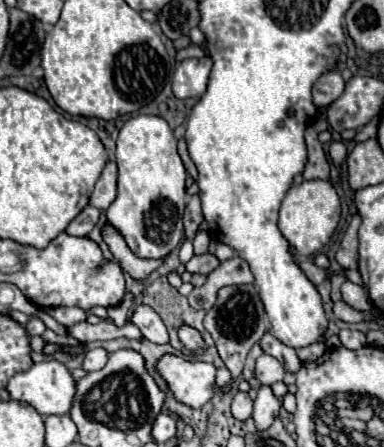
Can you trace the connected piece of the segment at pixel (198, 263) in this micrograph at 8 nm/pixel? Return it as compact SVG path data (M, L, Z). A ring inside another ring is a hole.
M206 253L206 255L194 255L194 257L186 263L186 271L210 275L218 265L220 265L220 259L214 257L212 253Z

